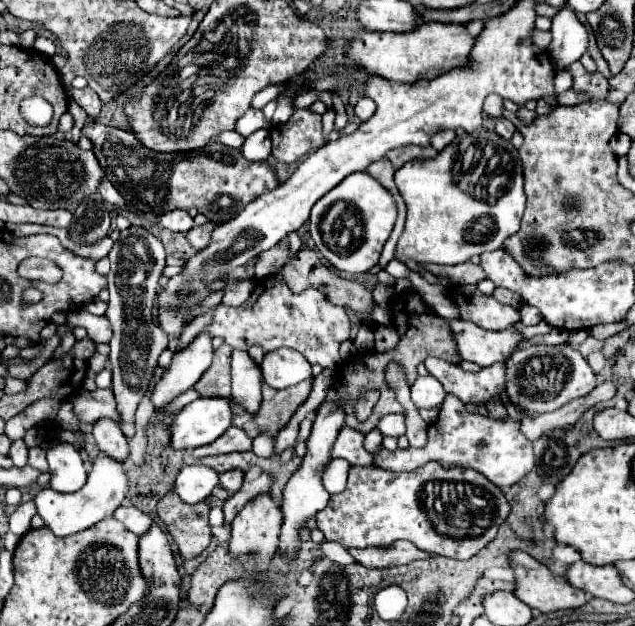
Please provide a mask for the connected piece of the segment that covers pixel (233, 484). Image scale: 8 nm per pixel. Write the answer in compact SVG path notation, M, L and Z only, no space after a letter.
M228 470L228 472L220 474L220 486L224 486L228 490L228 494L238 492L242 488L242 480L244 480L242 470Z

